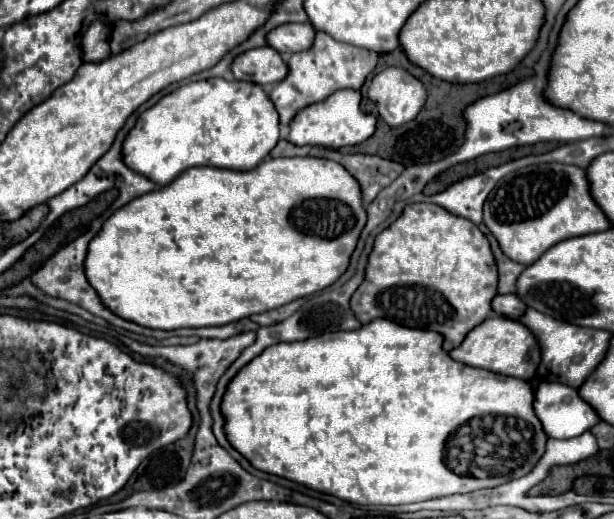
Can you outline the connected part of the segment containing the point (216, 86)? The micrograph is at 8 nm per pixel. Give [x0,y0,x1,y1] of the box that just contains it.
[122,78,278,186]

